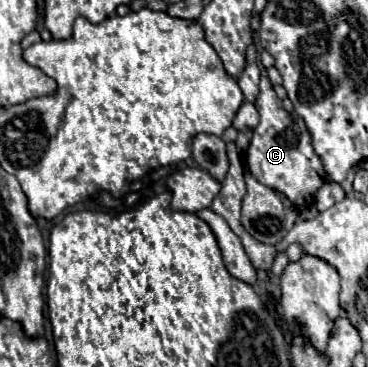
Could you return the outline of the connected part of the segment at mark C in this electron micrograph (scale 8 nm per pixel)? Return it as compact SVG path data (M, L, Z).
M267 75L261 77L259 97L255 107L259 111L259 125L253 129L253 139L247 149L247 169L263 185L283 193L297 209L305 209L313 203L313 193L325 183L325 171L319 157L313 151L311 135L299 115L291 115L283 109L281 99L275 95Z

